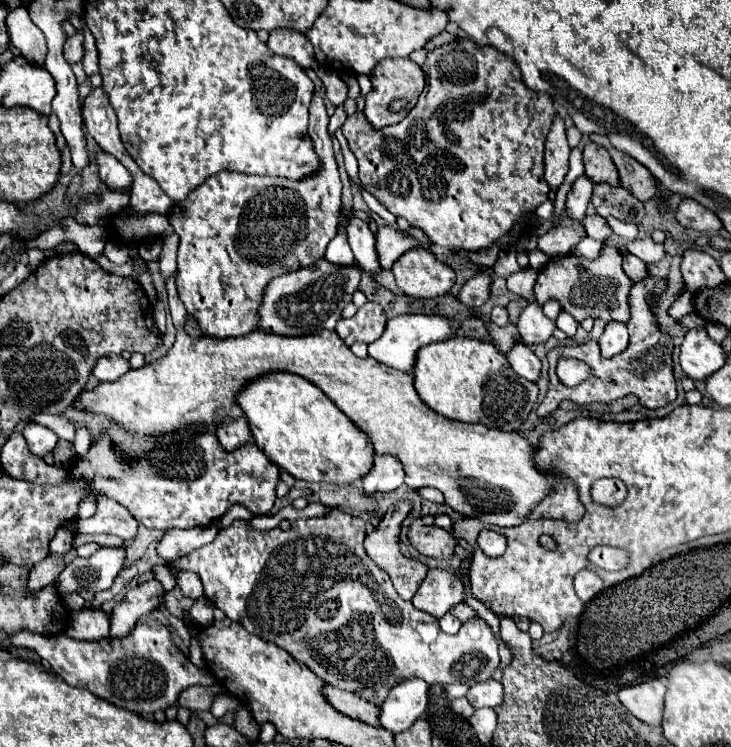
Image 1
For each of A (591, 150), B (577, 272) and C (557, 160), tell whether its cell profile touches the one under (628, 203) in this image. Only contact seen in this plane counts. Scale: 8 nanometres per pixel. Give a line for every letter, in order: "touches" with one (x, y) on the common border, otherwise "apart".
A: touches (607, 183)
B: apart
C: apart

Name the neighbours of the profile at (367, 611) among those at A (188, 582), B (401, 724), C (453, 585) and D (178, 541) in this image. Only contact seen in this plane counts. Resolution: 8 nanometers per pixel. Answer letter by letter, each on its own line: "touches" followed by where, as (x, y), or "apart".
A: touches (197, 575)
B: touches (411, 678)
C: touches (423, 610)
D: touches (197, 548)

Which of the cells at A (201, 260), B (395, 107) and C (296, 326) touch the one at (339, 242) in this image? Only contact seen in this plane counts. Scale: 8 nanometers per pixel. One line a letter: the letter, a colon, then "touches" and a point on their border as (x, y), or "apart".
A: touches (329, 241)
B: apart
C: touches (338, 263)

